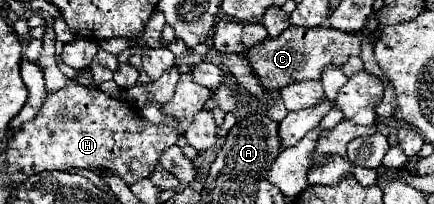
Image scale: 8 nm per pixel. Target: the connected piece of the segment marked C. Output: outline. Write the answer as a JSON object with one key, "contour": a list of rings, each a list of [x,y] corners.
{"contour":[[[290,26],[284,34],[260,42],[246,54],[246,58],[250,60],[254,72],[260,76],[262,86],[272,90],[280,88],[280,84],[288,84],[288,80],[320,80],[320,74],[328,64],[342,66],[348,56],[358,56],[360,40],[362,32],[356,32],[356,36],[348,36],[346,32],[336,32],[334,28]]]}

